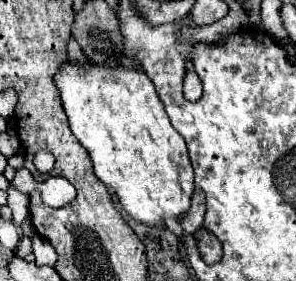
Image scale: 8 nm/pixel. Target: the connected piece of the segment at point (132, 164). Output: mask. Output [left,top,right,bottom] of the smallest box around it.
[54,59,194,227]

